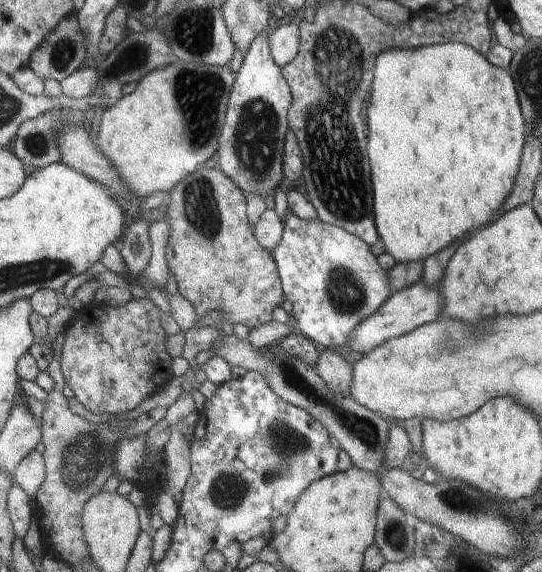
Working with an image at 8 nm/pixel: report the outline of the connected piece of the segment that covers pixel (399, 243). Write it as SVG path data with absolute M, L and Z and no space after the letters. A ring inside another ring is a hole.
M450 41L410 50L386 50L375 62L376 85L372 85L372 109L368 109L368 125L372 125L372 137L368 137L368 157L372 157L375 230L383 241L384 253L391 255L395 263L422 262L429 255L490 223L494 212L500 209L512 189L525 138L525 121L507 70L488 63L483 55L467 45Z

